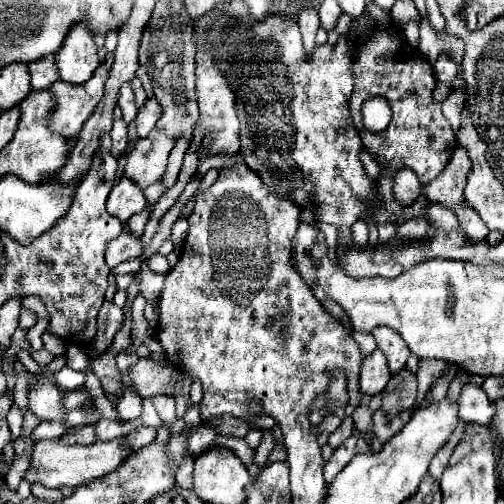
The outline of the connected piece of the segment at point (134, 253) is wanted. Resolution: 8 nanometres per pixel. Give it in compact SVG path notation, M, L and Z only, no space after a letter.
M124 228L122 234L114 238L106 248L106 264L110 268L116 268L120 262L140 258L140 256L142 256L142 240L130 234L128 228Z

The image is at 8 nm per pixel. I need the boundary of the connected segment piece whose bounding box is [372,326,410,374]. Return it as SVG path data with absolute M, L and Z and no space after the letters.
M376 328L372 330L372 336L376 338L378 348L384 352L384 356L388 358L388 368L392 374L400 372L406 366L406 358L410 356L410 350L406 346L406 342L400 338L400 334L396 334L390 328Z

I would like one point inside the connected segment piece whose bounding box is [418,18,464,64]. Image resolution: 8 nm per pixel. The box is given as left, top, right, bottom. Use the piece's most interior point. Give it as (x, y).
(432, 43)

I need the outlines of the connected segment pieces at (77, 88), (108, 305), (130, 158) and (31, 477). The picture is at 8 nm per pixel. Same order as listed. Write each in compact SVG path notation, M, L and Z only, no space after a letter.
M102 66L84 84L66 84L62 80L56 80L48 88L54 104L48 128L64 138L78 136L84 122L94 114L102 98L102 88L106 80L108 80L108 70Z
M104 302L98 314L98 334L92 342L90 356L100 356L112 344L112 338L122 328L122 322L124 322L122 308L118 308L114 302Z
M154 130L148 138L134 140L134 144L126 150L124 176L132 178L132 182L136 182L142 190L158 182L166 170L172 148L174 140L170 140L162 130Z
M114 438L110 442L98 442L90 446L66 446L60 440L40 440L32 454L32 466L24 478L30 484L40 482L46 488L62 488L62 486L76 488L76 486L88 484L90 480L96 480L114 472L132 454L134 450L126 446L124 438Z

